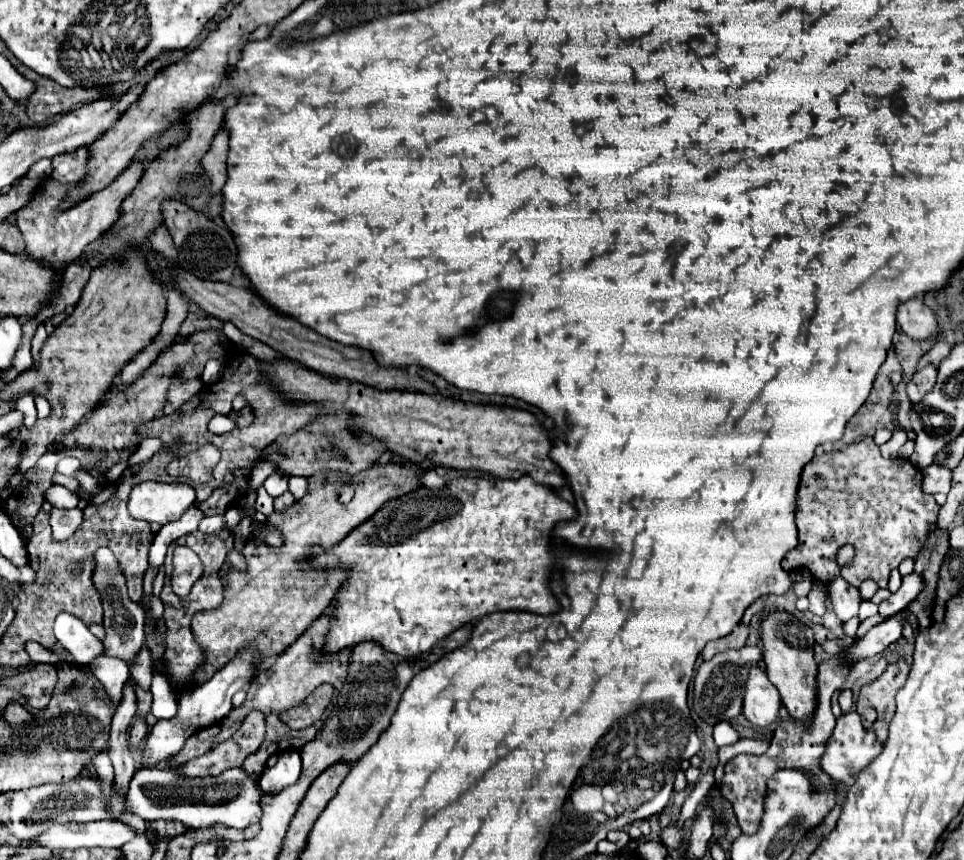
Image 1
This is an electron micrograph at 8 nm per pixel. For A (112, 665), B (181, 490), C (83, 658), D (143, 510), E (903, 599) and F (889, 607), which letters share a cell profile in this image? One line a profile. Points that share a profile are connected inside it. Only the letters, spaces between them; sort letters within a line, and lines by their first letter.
A
B D
C
E F

